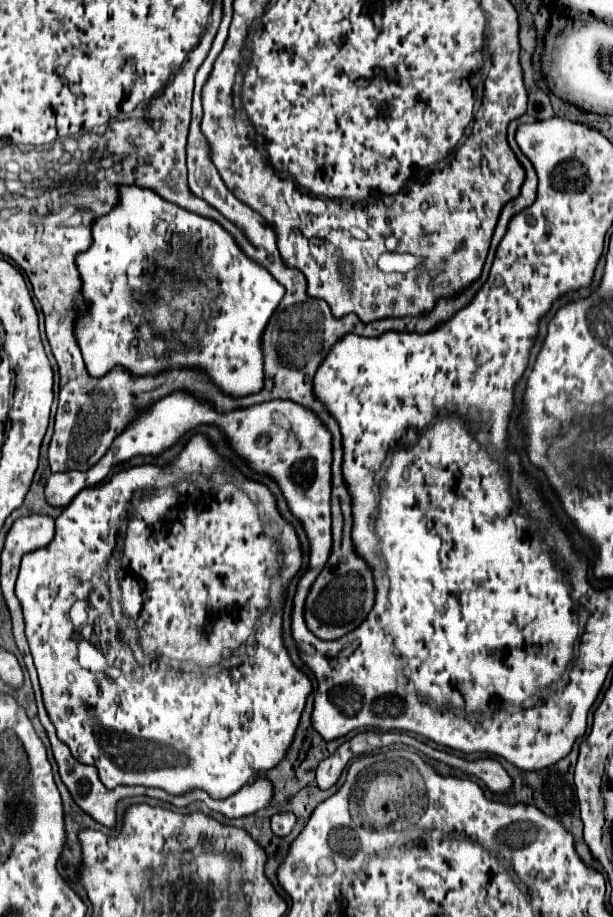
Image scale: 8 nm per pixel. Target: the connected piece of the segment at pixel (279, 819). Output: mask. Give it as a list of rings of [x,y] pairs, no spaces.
[[[284,812],[284,814],[274,814],[272,816],[272,832],[276,836],[288,836],[294,828],[296,816],[292,812]]]

